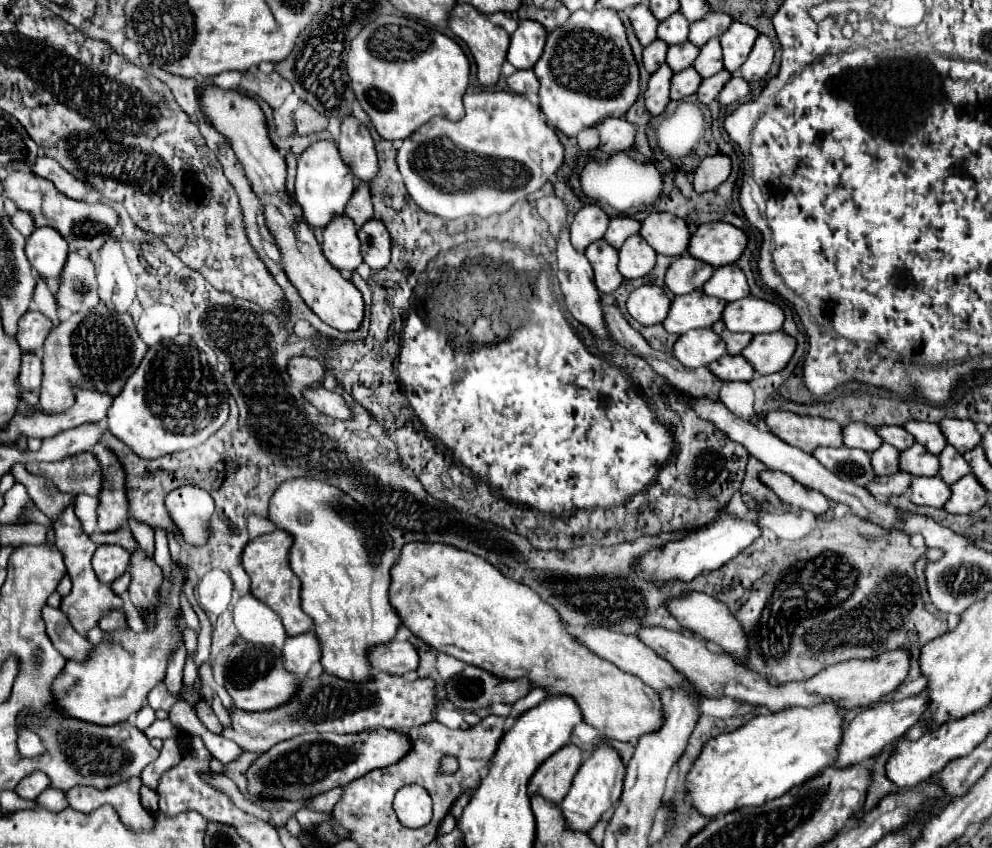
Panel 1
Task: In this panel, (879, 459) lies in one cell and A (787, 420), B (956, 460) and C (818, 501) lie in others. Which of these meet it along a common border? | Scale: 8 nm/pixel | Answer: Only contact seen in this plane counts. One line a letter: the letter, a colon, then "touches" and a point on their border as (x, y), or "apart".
A: apart
B: apart
C: apart

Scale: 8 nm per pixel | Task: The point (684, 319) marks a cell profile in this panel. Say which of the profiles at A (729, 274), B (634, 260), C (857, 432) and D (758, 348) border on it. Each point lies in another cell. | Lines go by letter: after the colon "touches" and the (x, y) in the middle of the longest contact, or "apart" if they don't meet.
A: touches (713, 296)
B: apart
C: apart
D: apart

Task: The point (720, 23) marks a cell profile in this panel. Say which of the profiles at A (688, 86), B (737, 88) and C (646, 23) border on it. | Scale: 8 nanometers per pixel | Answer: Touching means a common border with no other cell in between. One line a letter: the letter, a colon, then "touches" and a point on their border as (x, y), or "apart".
A: apart
B: apart
C: apart

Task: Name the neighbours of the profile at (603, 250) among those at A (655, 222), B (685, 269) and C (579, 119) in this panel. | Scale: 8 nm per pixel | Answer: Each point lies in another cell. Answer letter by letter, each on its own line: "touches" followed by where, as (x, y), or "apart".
A: apart
B: apart
C: apart

